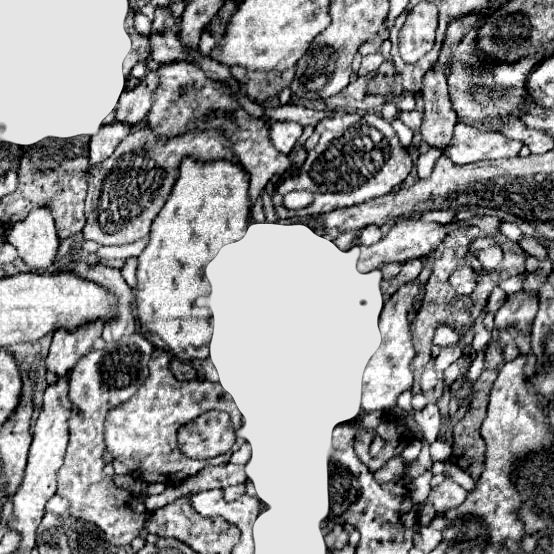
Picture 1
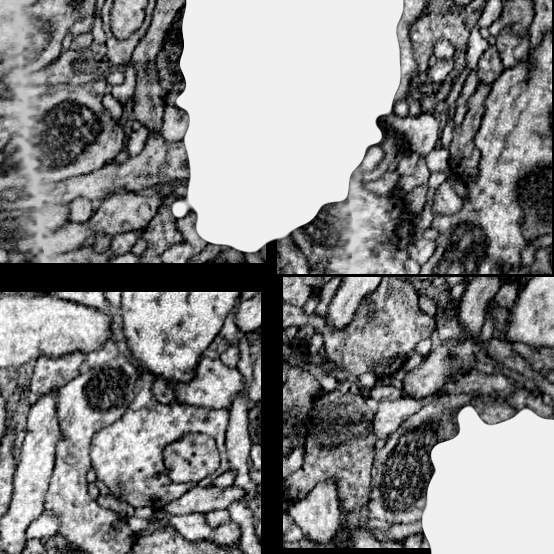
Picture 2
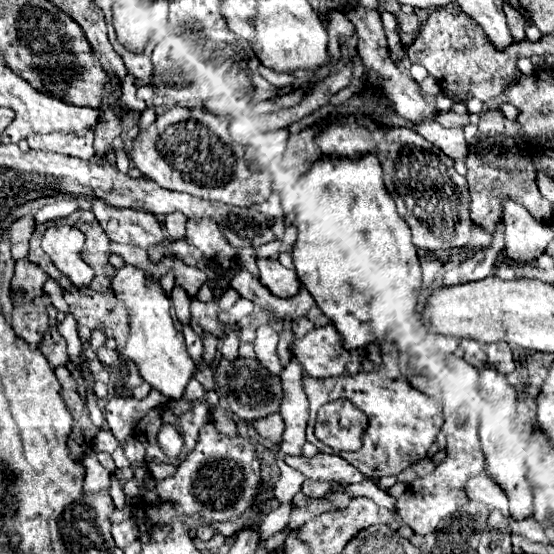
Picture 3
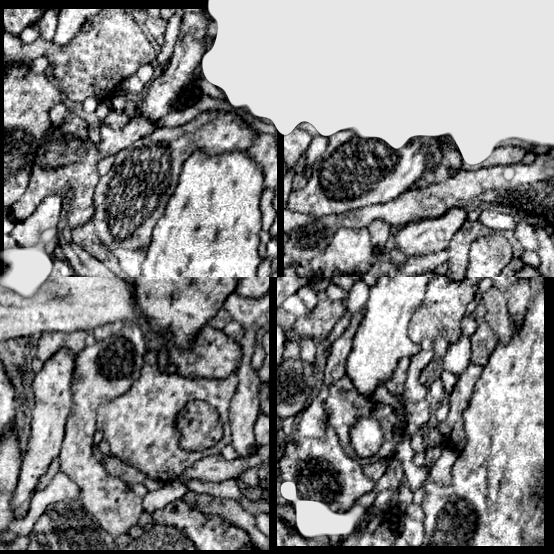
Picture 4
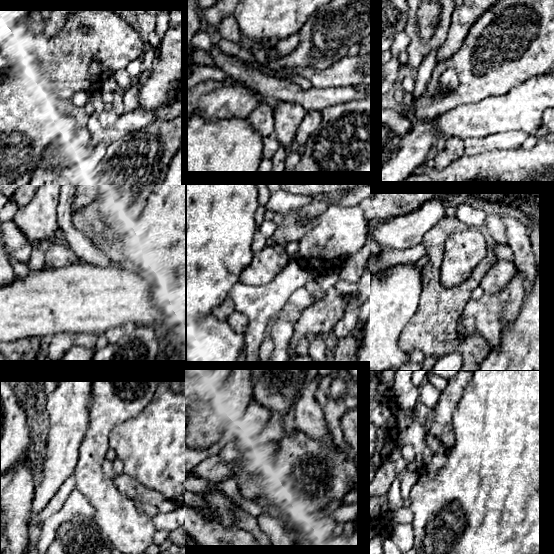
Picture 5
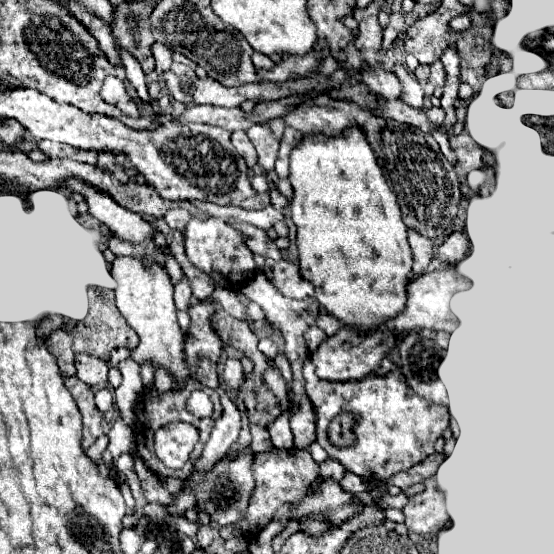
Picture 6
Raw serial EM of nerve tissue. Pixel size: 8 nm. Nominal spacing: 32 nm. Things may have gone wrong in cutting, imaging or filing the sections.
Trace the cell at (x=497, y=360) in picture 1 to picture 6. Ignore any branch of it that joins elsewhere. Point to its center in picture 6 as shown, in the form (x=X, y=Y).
(x=100, y=328)

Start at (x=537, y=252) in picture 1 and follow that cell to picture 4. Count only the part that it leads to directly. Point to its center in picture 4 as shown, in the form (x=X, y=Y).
(x=523, y=232)

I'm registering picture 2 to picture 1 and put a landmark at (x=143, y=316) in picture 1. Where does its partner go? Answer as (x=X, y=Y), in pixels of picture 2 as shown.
(x=128, y=340)

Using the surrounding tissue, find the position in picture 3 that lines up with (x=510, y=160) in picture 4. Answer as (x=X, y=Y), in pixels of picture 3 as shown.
(x=43, y=148)

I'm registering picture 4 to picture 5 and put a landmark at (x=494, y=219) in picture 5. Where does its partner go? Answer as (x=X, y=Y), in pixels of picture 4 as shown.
(x=519, y=221)

